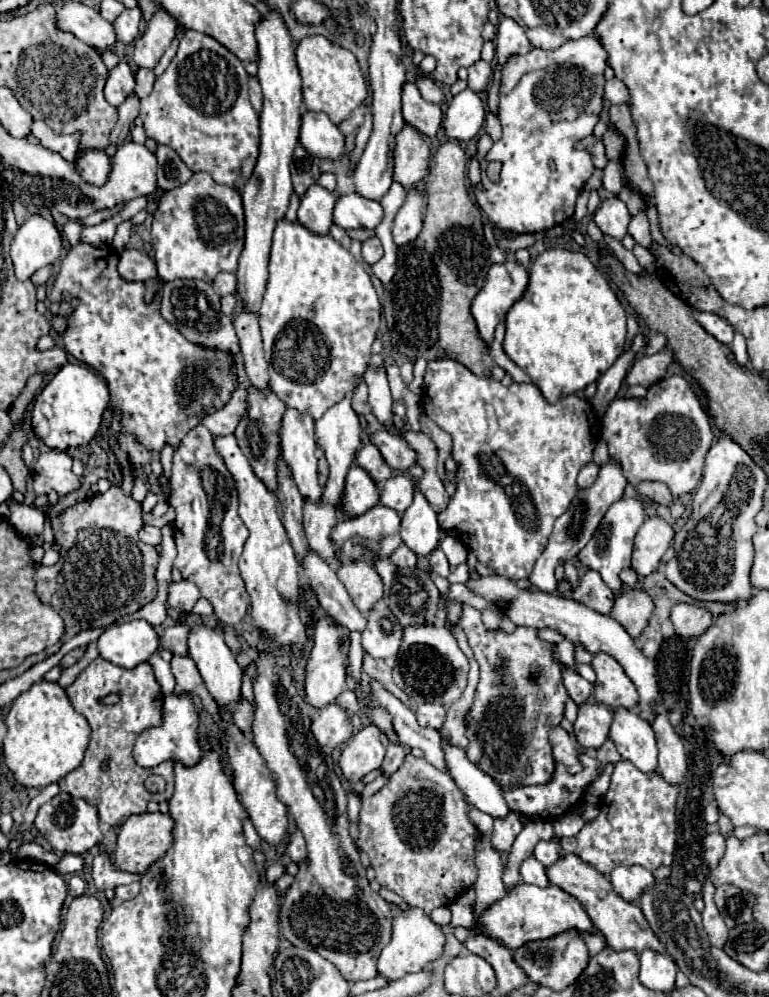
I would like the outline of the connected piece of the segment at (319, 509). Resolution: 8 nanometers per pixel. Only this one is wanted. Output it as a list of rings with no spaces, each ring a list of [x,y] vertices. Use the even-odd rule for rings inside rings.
[[[305,498],[305,504],[303,504],[305,536],[309,540],[309,546],[319,556],[323,556],[323,560],[337,558],[337,548],[329,538],[335,524],[337,524],[337,512],[335,508],[331,508],[331,504],[327,504],[323,498],[317,502]]]

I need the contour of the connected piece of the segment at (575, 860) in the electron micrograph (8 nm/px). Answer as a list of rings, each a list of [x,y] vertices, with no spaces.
[[[567,854],[565,858],[561,858],[559,862],[555,862],[553,866],[547,868],[547,878],[549,878],[551,884],[559,886],[561,890],[565,890],[575,900],[581,902],[581,906],[585,908],[587,916],[593,922],[595,932],[599,932],[607,940],[609,948],[613,948],[617,952],[621,952],[621,950],[635,950],[637,954],[643,952],[645,948],[651,948],[655,952],[667,954],[665,946],[657,940],[657,936],[649,928],[641,908],[635,902],[627,902],[619,894],[615,894],[615,890],[611,888],[609,878],[605,878],[595,866],[583,862],[575,854]]]

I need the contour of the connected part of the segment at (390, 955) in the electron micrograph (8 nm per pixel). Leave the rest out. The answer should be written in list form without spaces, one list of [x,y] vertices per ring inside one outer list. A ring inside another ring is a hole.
[[[409,908],[393,920],[393,936],[377,958],[377,972],[387,980],[399,980],[411,972],[419,972],[427,964],[431,964],[437,956],[441,956],[443,944],[445,944],[443,928],[437,926],[421,908]]]

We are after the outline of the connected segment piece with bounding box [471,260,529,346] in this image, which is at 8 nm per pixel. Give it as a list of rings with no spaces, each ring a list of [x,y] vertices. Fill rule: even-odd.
[[[507,260],[503,264],[493,264],[487,272],[487,280],[481,288],[481,292],[473,298],[473,304],[471,304],[471,314],[477,322],[477,330],[479,330],[479,336],[483,338],[483,342],[489,346],[493,342],[493,332],[495,332],[495,326],[503,320],[503,316],[507,314],[507,310],[513,306],[515,300],[521,298],[521,294],[525,292],[527,288],[527,282],[529,282],[529,272],[527,268],[519,266],[515,260]]]

